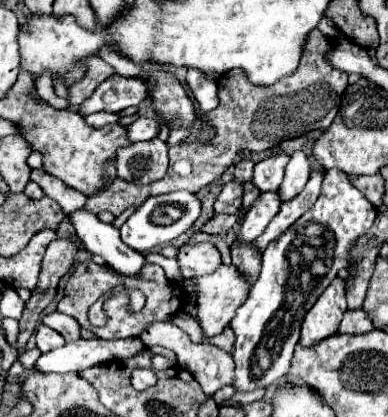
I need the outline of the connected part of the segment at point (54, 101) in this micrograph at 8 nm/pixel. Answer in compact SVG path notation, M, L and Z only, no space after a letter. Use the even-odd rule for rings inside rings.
M46 70L46 72L40 74L40 77L35 82L35 86L38 95L52 107L62 110L69 106L67 99L61 99L55 94L50 70Z

